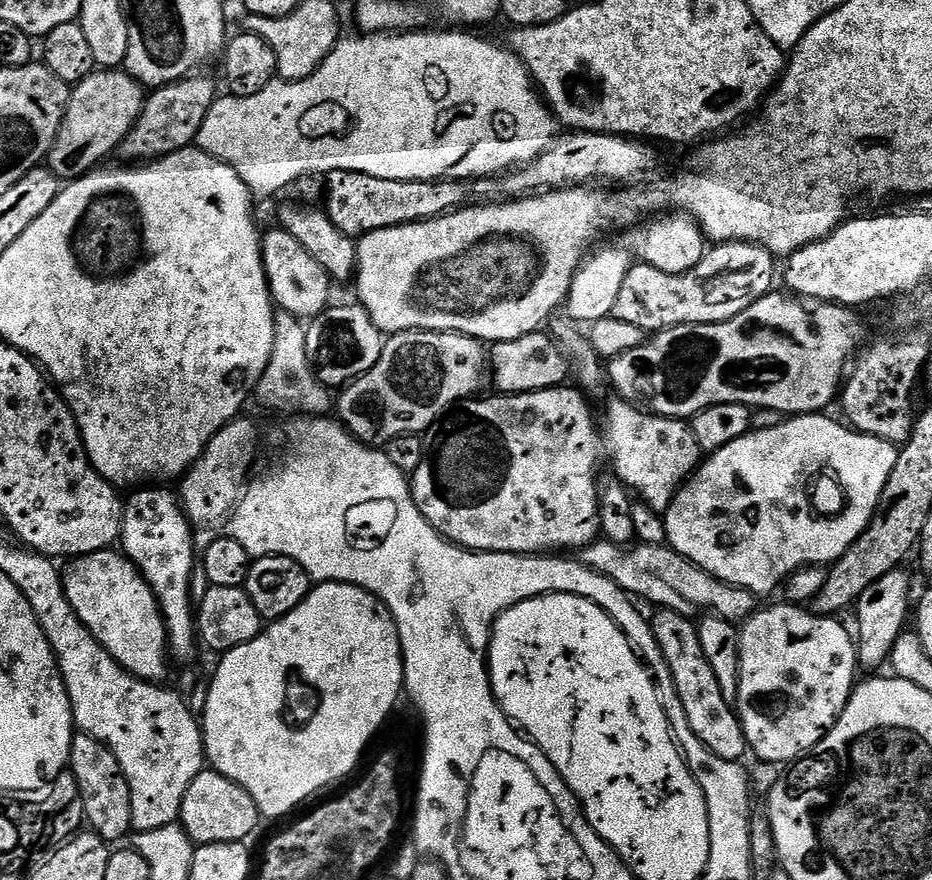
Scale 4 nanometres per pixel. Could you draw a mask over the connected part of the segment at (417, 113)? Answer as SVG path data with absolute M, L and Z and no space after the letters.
M401 30L398 32L378 32L375 34L355 34L347 40L341 39L334 50L318 66L314 74L301 80L271 80L258 94L249 96L221 95L210 106L210 114L202 121L202 130L198 130L195 147L210 154L216 160L228 164L246 182L253 197L272 196L283 190L287 184L300 180L303 176L312 176L315 172L361 172L374 174L374 178L391 180L439 180L453 175L460 164L459 179L475 180L478 176L494 176L505 170L511 170L522 164L529 164L538 158L558 139L558 121L551 108L542 99L528 67L521 62L516 53L507 46L499 48L488 40L479 40L468 32L420 32L421 30Z

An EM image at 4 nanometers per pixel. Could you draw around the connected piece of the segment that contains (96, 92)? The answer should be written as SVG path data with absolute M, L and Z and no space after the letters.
M97 70L71 89L64 121L46 157L47 167L61 181L71 182L93 171L119 149L144 109L145 89L124 70Z

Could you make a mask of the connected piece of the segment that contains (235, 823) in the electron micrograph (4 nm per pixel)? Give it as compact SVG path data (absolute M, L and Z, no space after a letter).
M205 770L190 782L186 798L182 798L179 823L197 846L239 844L249 839L247 836L262 823L262 817L254 798L242 786L230 782L230 778L218 771Z

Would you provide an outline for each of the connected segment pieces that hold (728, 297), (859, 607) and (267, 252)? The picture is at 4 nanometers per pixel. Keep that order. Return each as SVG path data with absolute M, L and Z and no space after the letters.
M729 240L709 247L704 253L702 262L686 274L666 274L649 264L633 263L633 268L620 277L618 298L610 310L611 319L630 322L638 326L645 334L664 332L674 326L683 324L721 324L746 310L773 291L772 279L777 279L778 264L771 252L760 244L747 244L744 240Z
M895 568L874 582L874 586L866 586L860 599L854 605L856 612L856 628L854 639L858 645L856 658L861 669L880 668L892 658L892 646L905 632L908 620L908 607L912 604L912 580L904 570Z
M273 226L269 232L265 231L260 244L262 250L262 260L264 262L264 273L268 278L268 288L272 292L272 303L276 305L281 313L289 312L292 316L297 316L303 322L311 322L324 313L325 308L329 307L332 296L334 281L332 277L322 270L320 263L298 243L298 238L290 234L286 229Z

